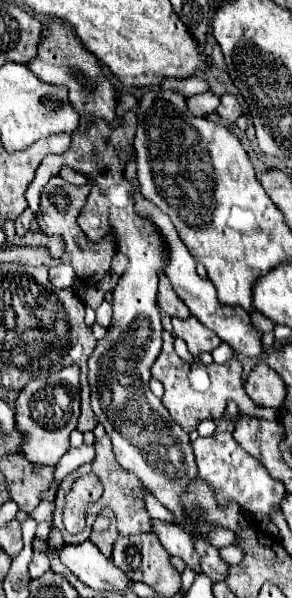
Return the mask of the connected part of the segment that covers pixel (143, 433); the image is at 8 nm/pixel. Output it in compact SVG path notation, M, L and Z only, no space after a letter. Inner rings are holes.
M54 20L48 28L46 40L38 46L36 58L26 64L42 82L48 84L64 84L68 86L68 96L76 112L80 114L80 128L72 134L72 144L68 152L56 156L50 154L42 160L36 170L34 182L26 190L28 206L38 212L38 198L46 182L56 176L64 166L70 166L90 180L94 180L92 192L84 210L78 216L78 226L82 232L98 242L108 232L114 232L116 246L122 254L128 256L130 264L126 272L120 276L116 288L112 290L112 322L98 346L94 348L92 356L88 358L88 380L92 386L92 410L98 422L106 428L106 434L112 440L114 454L118 464L124 470L132 470L142 486L158 500L164 508L168 508L176 522L184 526L192 538L194 548L200 556L200 566L212 582L226 580L230 564L220 558L220 550L208 542L208 538L198 530L200 520L192 520L188 512L184 512L184 504L180 504L180 496L184 496L184 488L192 480L198 478L198 468L192 452L192 442L188 434L172 422L172 416L162 406L162 402L150 392L150 368L160 354L162 348L162 324L160 314L156 308L156 286L158 286L158 272L166 262L166 244L158 232L158 228L148 220L136 214L134 210L134 190L124 178L124 166L132 152L132 140L136 134L136 114L126 112L122 120L116 120L116 98L114 86L108 78L100 72L98 60L90 54L76 34L72 32L70 24L62 20ZM70 70L82 70L90 86L84 88L82 82L76 82L70 76Z

